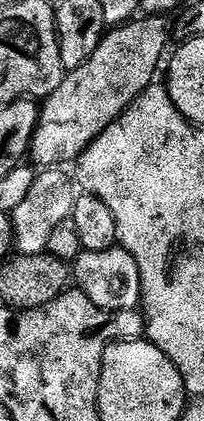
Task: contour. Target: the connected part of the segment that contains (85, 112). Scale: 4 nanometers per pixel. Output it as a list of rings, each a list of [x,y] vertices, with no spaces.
[[[142,17],[110,29],[102,37],[91,58],[77,68],[68,71],[59,86],[45,98],[40,107],[37,127],[30,141],[29,154],[43,168],[72,163],[86,151],[154,83],[153,76],[163,56],[169,38],[169,24],[164,17]]]

